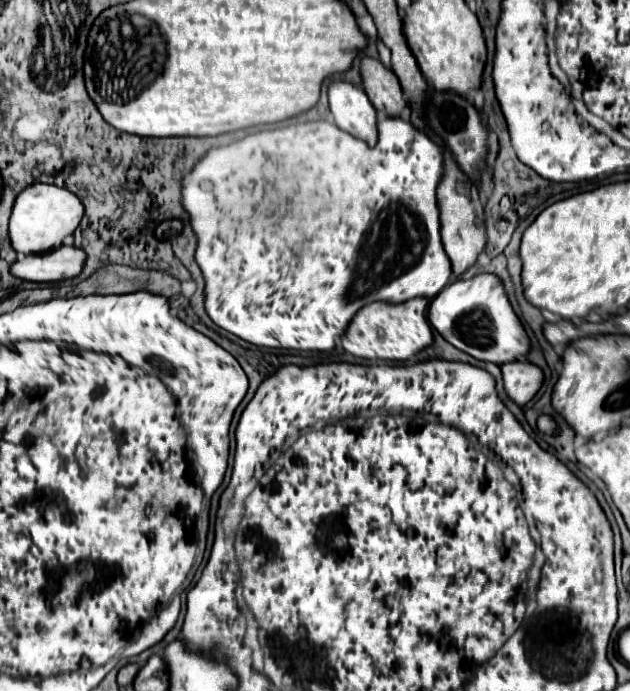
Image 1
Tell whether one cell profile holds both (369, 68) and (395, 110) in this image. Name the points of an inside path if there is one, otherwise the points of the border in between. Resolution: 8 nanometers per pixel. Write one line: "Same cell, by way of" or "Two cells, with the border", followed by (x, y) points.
Same cell, by way of (386, 99)

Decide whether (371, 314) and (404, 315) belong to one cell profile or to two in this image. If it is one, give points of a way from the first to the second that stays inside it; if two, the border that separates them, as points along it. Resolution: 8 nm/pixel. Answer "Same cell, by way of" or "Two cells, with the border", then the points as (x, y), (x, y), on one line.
Same cell, by way of (392, 310)

